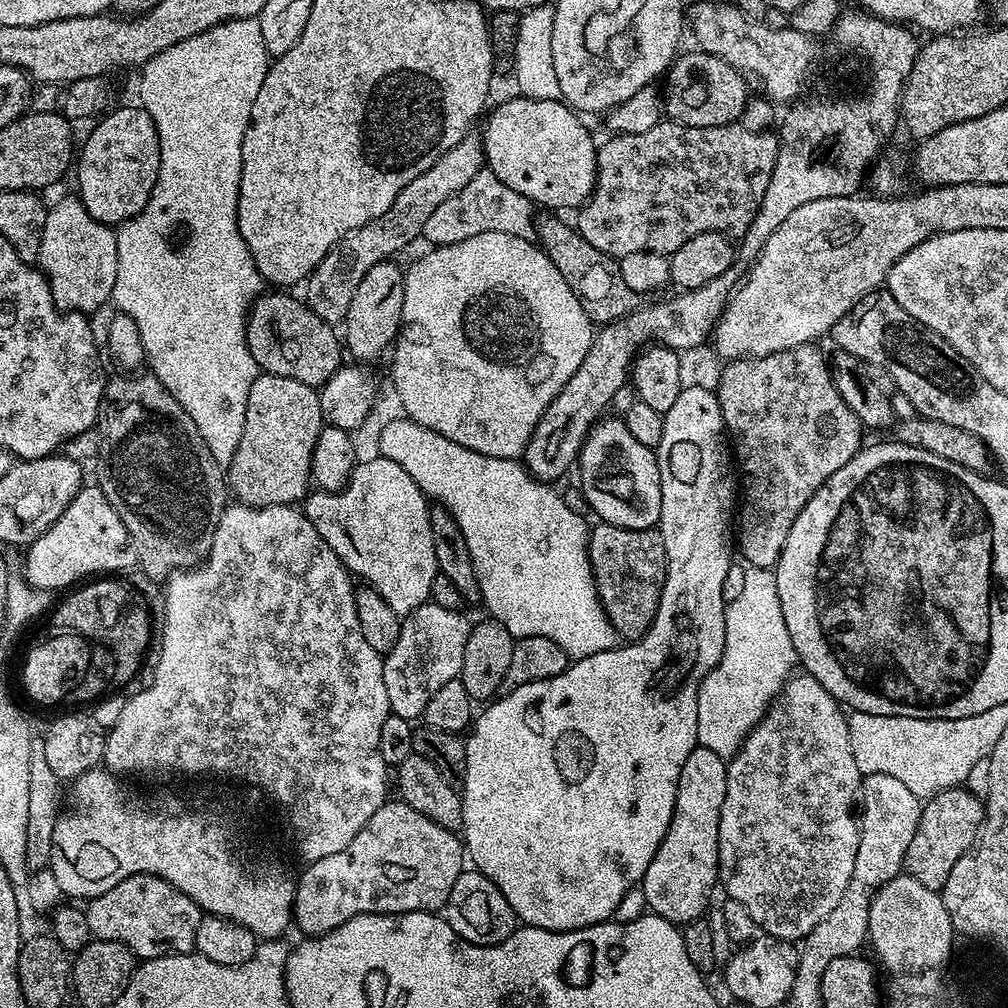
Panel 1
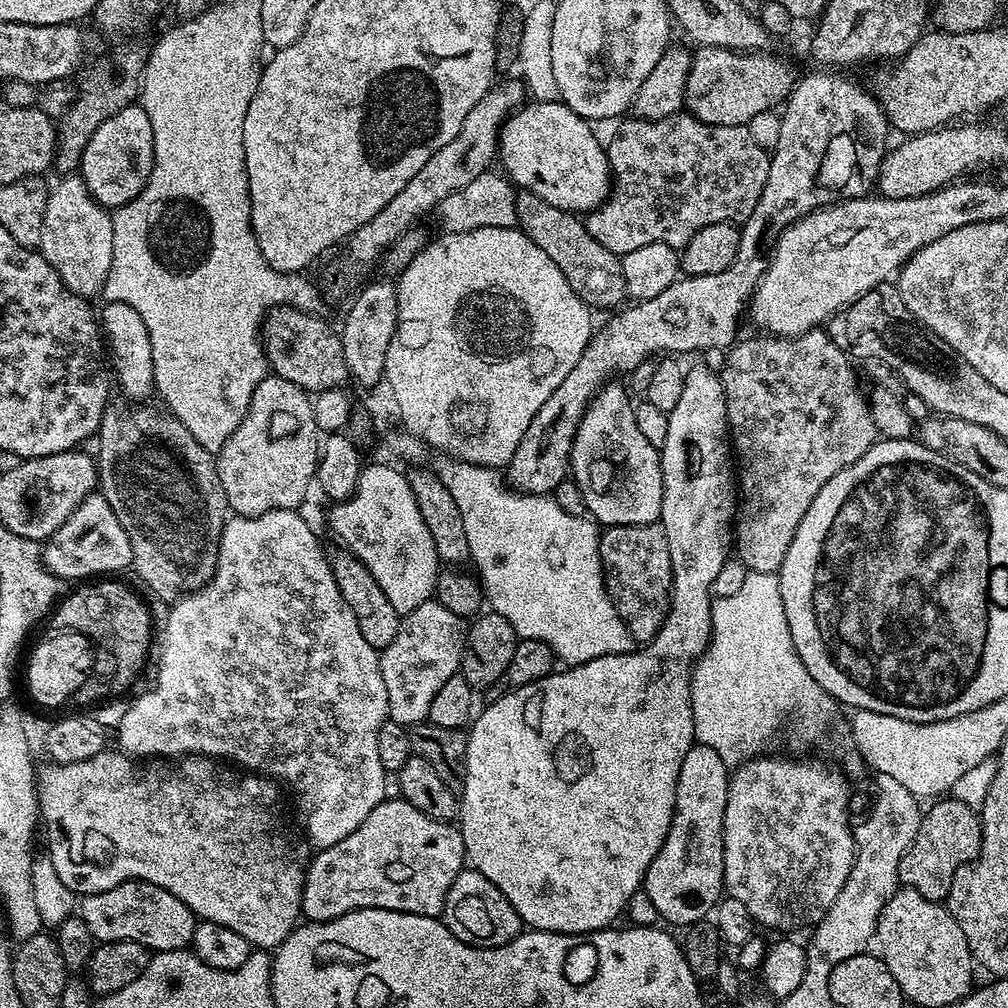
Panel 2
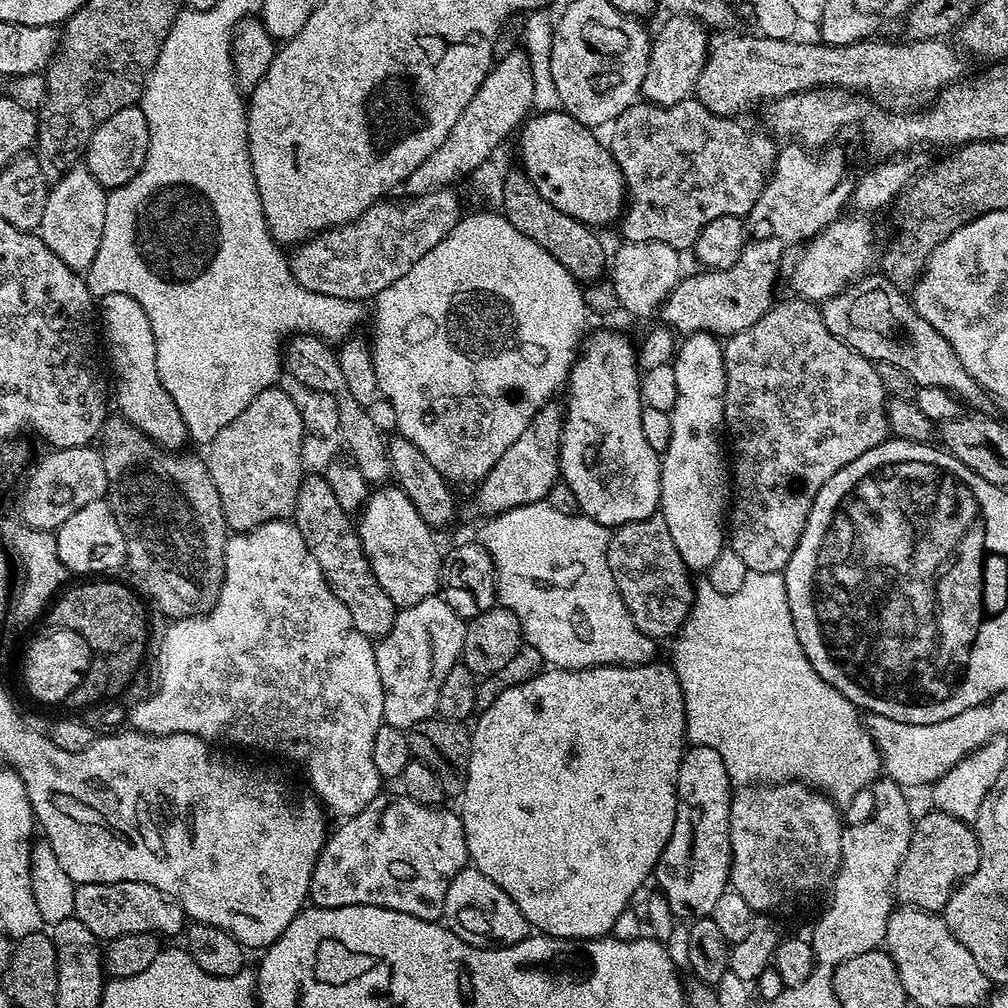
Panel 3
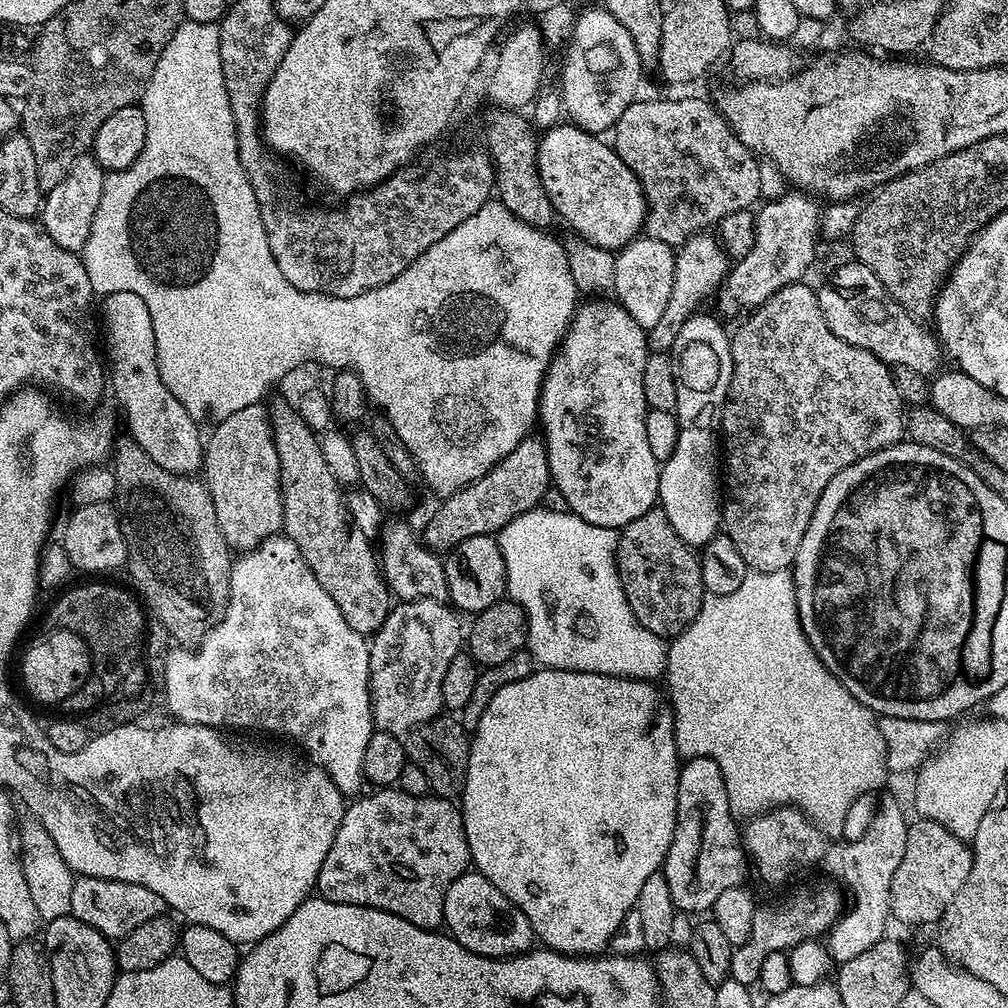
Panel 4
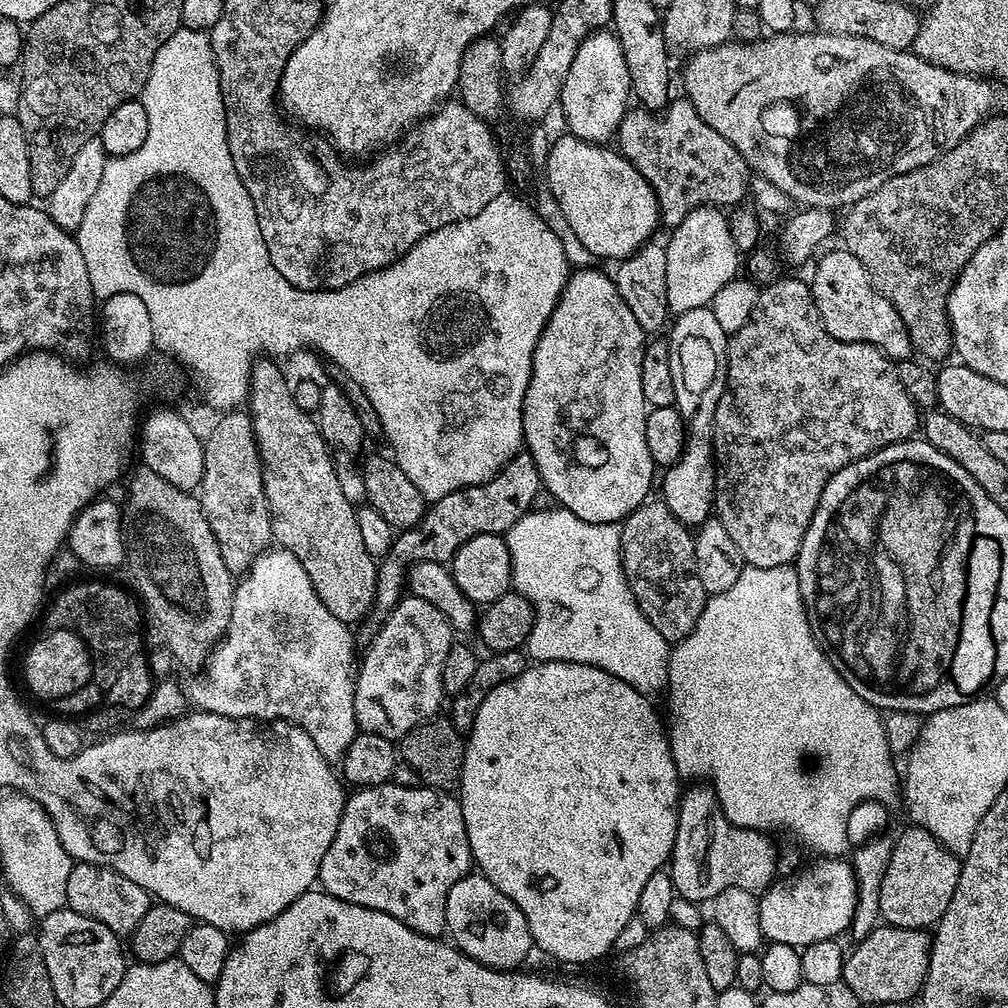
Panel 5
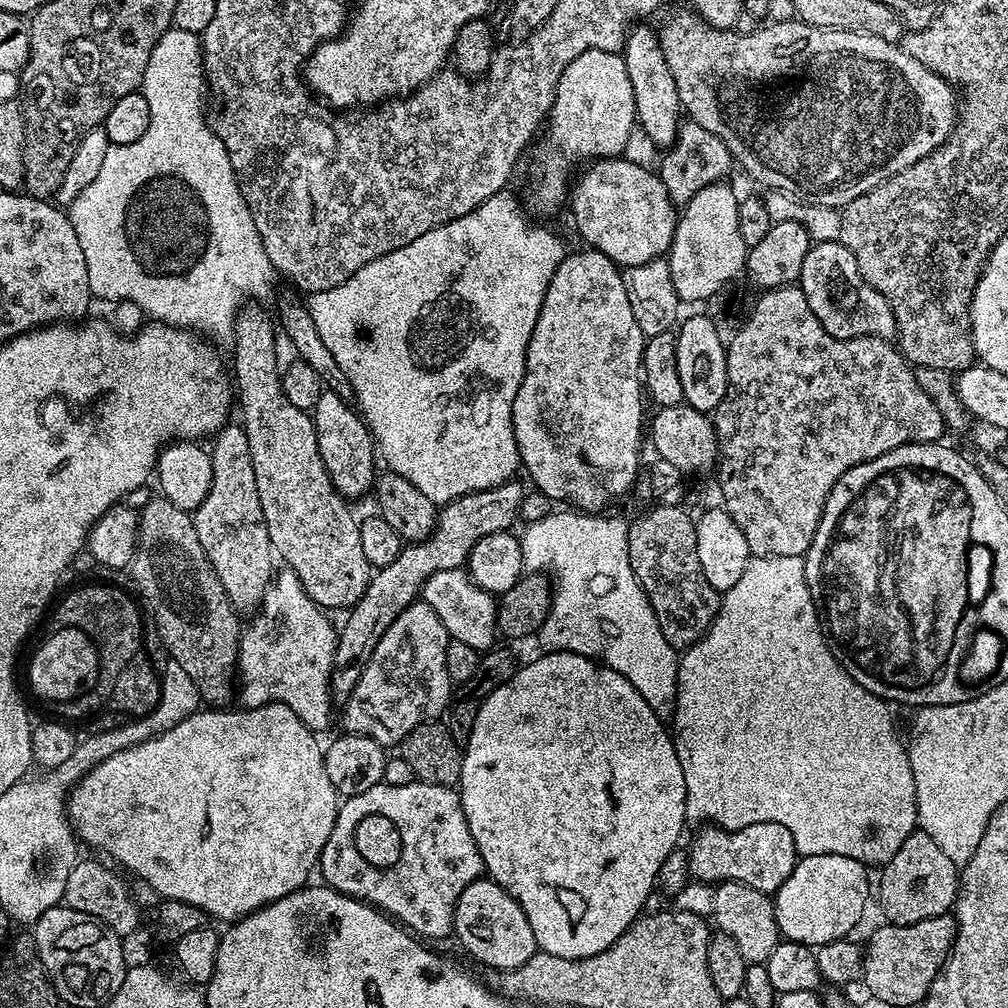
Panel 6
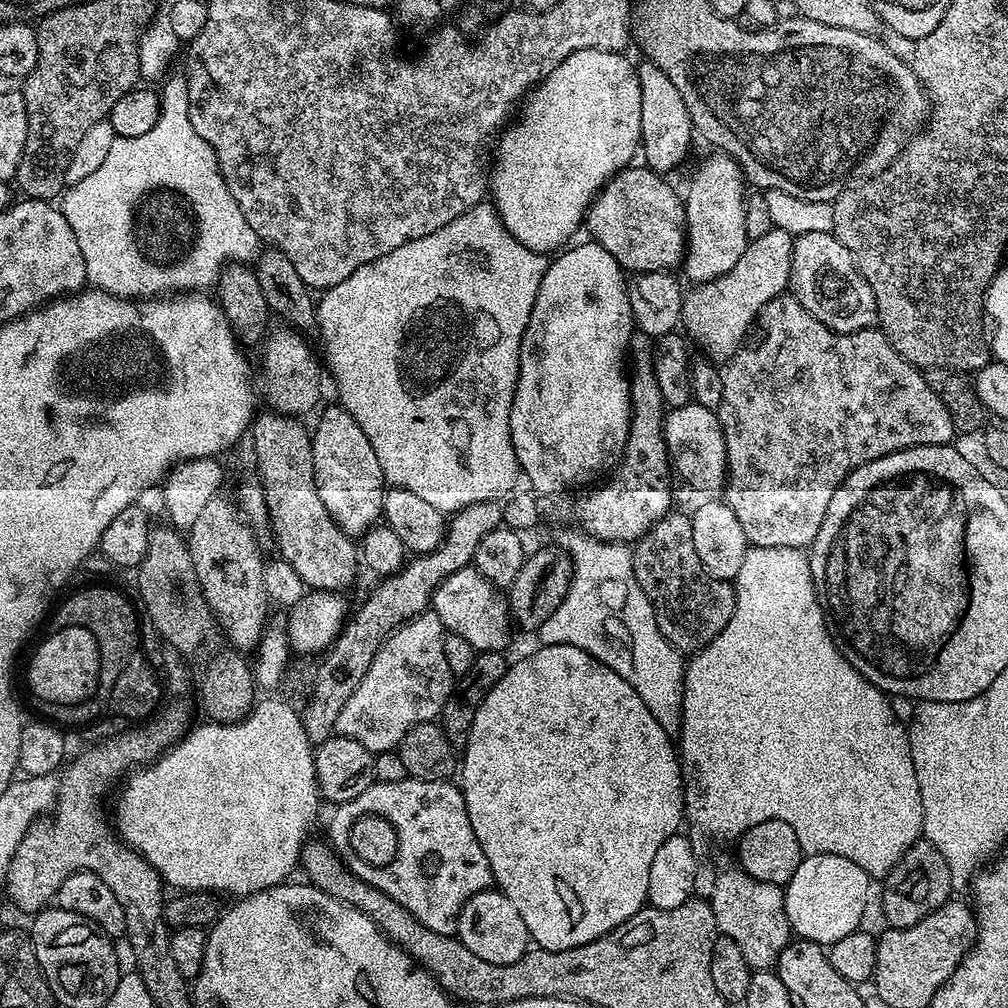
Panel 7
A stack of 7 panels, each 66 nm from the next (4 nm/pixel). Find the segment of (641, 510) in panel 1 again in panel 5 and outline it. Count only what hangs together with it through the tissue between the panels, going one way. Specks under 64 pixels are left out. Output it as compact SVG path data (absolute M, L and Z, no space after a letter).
M596 266L585 267L573 271L568 277L566 286L542 330L536 343L532 359L530 382L524 395L524 448L532 456L534 466L538 466L540 482L545 493L553 496L559 507L570 514L582 518L582 522L595 524L620 524L634 510L641 508L653 495L652 475L658 471L658 465L650 454L650 446L646 446L646 418L649 414L648 403L642 394L642 354L646 343L646 334L642 326L638 326L638 318L634 318L630 306L622 302L622 294L618 294L618 286L611 275L599 272Z

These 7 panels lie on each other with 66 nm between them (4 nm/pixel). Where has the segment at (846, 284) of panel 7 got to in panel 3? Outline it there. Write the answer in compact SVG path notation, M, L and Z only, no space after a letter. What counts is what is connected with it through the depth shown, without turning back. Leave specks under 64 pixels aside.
M869 274L857 280L837 296L823 301L822 311L826 330L866 359L900 366L922 388L938 386L957 397L969 396L972 400L982 396L980 383L969 374L966 366L962 366L950 342L946 342L946 338L942 338L942 334L916 312L911 299L894 287L887 276Z

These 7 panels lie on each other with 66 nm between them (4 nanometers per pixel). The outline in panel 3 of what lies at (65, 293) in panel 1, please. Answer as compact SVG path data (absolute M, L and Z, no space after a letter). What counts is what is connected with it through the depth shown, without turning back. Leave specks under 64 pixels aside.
M87 166L71 168L63 178L49 187L38 235L73 272L83 273L94 262L94 254L98 254L102 226L106 226L107 201L108 192L96 181L94 174L90 174Z

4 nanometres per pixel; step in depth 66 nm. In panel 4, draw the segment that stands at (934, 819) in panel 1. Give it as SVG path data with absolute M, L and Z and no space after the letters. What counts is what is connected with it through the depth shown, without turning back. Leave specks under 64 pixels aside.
M916 818L908 825L906 834L906 854L902 854L902 862L898 870L894 870L894 882L890 882L891 919L901 920L904 924L932 924L944 917L946 906L962 890L966 878L970 878L972 869L972 850L965 841L956 837L946 826L938 826L938 822Z

